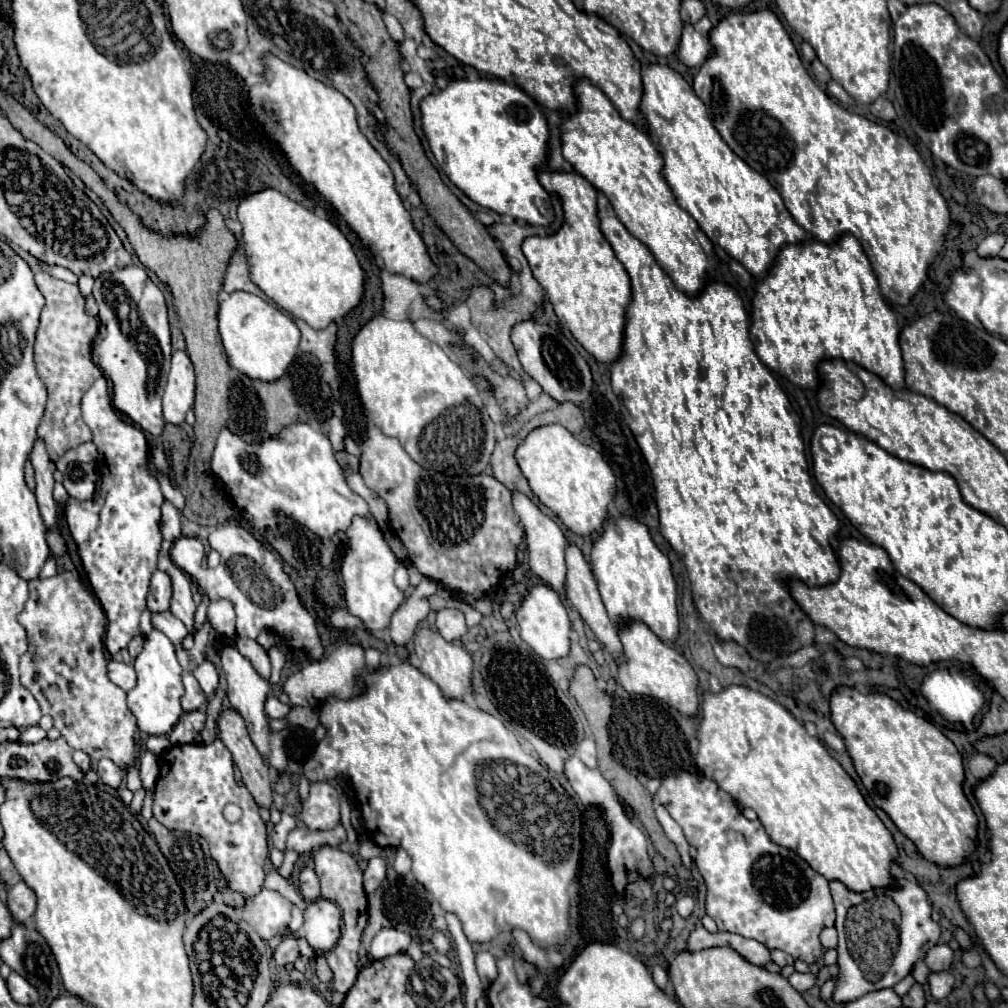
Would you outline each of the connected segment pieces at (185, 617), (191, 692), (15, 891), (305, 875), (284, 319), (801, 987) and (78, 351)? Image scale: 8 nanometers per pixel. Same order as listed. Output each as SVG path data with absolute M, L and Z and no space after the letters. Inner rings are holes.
M163 542L163 548L161 548L161 556L159 556L159 570L165 570L171 580L173 580L173 600L171 600L171 614L175 618L179 618L185 626L187 626L187 636L183 640L183 648L189 650L193 648L193 632L195 632L195 602L193 602L193 596L191 596L191 580L189 576L179 570L179 566L173 564L171 556L169 556L169 550L171 550L171 542Z
M183 672L183 684L185 684L185 696L181 698L181 706L185 712L191 710L199 710L205 704L205 694L199 686L199 682L195 680L195 676L191 672Z
M21 880L17 882L15 886L9 888L9 896L7 896L7 904L9 904L9 910L11 914L15 916L15 920L19 922L29 922L35 914L35 892Z
M307 866L307 868L301 870L299 886L301 886L301 896L305 900L317 900L319 898L319 878L317 878L313 868Z
M233 292L219 304L219 334L231 366L263 382L275 382L287 372L301 340L301 332L289 316L249 292Z
M793 972L789 976L789 984L797 990L797 992L805 992L809 990L813 984L815 984L815 976L809 972L809 974L799 974L799 972Z
M47 272L35 274L35 284L45 296L45 306L41 312L41 324L35 342L35 366L37 374L47 386L49 398L43 422L39 426L39 438L45 442L51 460L61 458L67 450L77 448L91 440L91 430L81 420L81 396L91 388L91 384L103 376L101 368L93 364L91 344L97 336L99 322L85 314L85 300L75 284L53 278Z

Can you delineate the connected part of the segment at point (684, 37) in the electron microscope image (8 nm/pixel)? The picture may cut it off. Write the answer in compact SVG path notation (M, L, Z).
M705 16L693 26L685 26L679 40L679 58L689 68L699 68L703 60L707 60L707 52L711 52L711 42L707 36L711 34L711 20Z

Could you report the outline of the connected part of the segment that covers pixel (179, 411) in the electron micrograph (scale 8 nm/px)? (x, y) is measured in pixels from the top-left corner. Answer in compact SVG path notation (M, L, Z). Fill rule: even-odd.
M173 352L169 382L163 394L163 416L165 422L183 424L185 414L193 408L195 400L195 374L187 352Z

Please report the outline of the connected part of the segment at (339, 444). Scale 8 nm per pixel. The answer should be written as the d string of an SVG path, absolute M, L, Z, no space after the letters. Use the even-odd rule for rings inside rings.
M332 415L329 420L329 440L333 444L333 450L335 452L343 452L345 450L345 444L343 444L343 438L345 438L347 431L343 420Z

